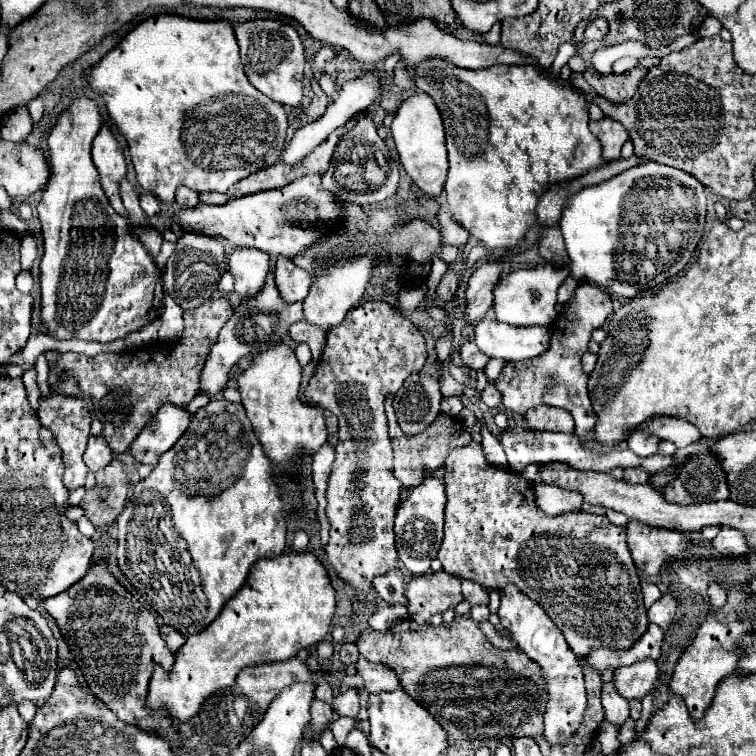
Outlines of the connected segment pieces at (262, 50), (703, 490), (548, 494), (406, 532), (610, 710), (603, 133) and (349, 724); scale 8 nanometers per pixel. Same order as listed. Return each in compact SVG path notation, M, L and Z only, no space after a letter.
M248 21L236 27L236 39L240 45L242 65L250 83L272 101L286 107L298 107L304 97L302 79L306 59L296 29L280 21Z
M702 441L700 451L680 465L676 479L664 487L662 495L678 505L710 503L730 497L726 471L710 443Z
M540 485L534 489L538 505L548 515L558 515L562 511L578 511L583 504L583 497L576 491L568 491L558 485Z
M426 477L420 485L408 489L408 497L396 509L394 533L396 533L396 549L400 561L414 575L424 575L430 571L430 561L436 557L438 547L442 543L442 527L444 527L444 507L446 507L446 487L440 477Z
M614 679L602 685L602 707L606 711L606 719L616 725L622 725L630 715L628 699L616 691Z
M604 117L602 121L590 121L592 133L602 143L602 157L606 161L614 161L620 157L620 147L628 141L628 133L622 127L622 123Z
M338 717L334 723L332 723L332 733L334 733L334 737L336 737L336 743L342 747L344 745L344 739L346 739L346 735L348 735L348 731L350 729L354 729L354 725L356 725L356 717Z

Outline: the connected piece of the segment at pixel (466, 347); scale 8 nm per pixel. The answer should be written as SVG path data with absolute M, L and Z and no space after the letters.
M466 341L460 349L460 357L462 357L462 365L470 367L470 369L484 369L486 363L490 361L488 357L484 357L474 341Z

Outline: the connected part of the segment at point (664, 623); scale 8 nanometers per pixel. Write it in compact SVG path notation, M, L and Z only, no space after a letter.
M662 595L650 609L648 609L648 619L650 623L656 623L660 629L668 629L676 613L676 601L670 595Z

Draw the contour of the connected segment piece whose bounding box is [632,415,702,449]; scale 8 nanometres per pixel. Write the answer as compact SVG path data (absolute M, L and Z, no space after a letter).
M666 415L650 417L648 421L640 423L632 431L648 431L660 439L672 441L678 449L682 449L702 437L700 431L696 431L696 427L692 427L692 423L688 423L686 419L676 419L676 417L666 417Z

